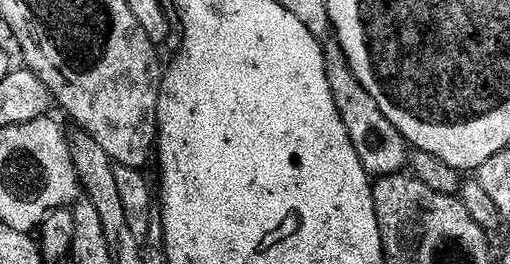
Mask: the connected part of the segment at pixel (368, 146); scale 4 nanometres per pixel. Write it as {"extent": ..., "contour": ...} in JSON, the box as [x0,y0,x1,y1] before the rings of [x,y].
{"extent":[324,40,412,179],"contour":[[[330,40],[325,43],[324,49],[332,96],[336,100],[340,116],[348,128],[348,136],[356,148],[356,156],[360,156],[364,168],[375,179],[389,174],[403,173],[412,162],[410,143],[396,128],[396,124],[392,124],[392,120],[388,120],[388,116],[384,116],[384,112],[380,112],[380,104],[376,104],[376,100],[372,100],[372,96],[368,96],[368,92],[364,92],[360,80],[356,80],[356,76],[344,56],[344,48],[340,48],[337,41]]]}

